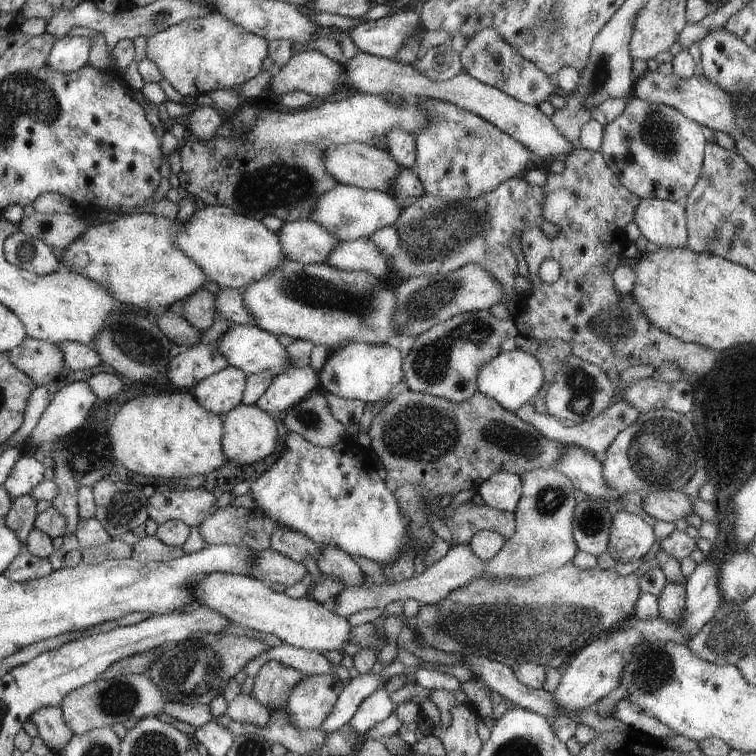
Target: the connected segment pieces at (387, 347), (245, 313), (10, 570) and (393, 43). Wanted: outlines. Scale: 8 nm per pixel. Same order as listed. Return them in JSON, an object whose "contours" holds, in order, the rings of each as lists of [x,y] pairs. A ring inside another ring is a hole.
{"contours":[[[[396,342],[380,345],[367,343],[347,343],[346,347],[331,350],[321,369],[324,392],[333,393],[344,399],[357,399],[366,404],[375,403],[403,387],[405,381],[404,358]]],[[[224,287],[215,294],[217,296],[217,312],[221,318],[226,317],[230,324],[249,325],[254,322],[253,314],[245,306],[243,294],[244,288],[242,287],[238,289]]],[[[23,550],[10,562],[1,575],[12,581],[25,582],[50,575],[52,572],[48,557],[39,558]]],[[[396,10],[384,18],[360,23],[358,27],[344,32],[354,41],[357,52],[394,59],[421,28],[419,14]]]]}

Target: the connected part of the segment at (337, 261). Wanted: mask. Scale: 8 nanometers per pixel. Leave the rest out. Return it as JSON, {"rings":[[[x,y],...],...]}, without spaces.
{"rings":[[[369,237],[341,241],[324,263],[346,271],[371,271],[374,278],[388,274],[387,255]]]}

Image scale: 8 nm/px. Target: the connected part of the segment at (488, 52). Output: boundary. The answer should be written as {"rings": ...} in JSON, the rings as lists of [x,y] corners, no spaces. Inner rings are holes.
{"rings":[[[494,28],[482,30],[476,37],[468,40],[468,45],[461,53],[461,62],[464,72],[486,85],[492,85],[501,92],[508,93],[510,97],[523,104],[538,106],[548,101],[558,86],[555,76],[550,76],[537,68],[532,61],[522,57]]]}

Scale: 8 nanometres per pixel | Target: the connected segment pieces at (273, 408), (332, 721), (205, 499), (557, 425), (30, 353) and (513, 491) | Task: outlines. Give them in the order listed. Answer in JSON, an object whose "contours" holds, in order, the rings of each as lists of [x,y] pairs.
{"contours":[[[[312,366],[292,367],[276,375],[273,383],[256,403],[265,412],[286,413],[291,407],[301,403],[318,386],[318,374]]],[[[372,672],[359,675],[357,678],[346,682],[345,689],[341,692],[341,697],[333,712],[327,717],[320,729],[325,730],[327,734],[339,730],[352,719],[352,716],[358,710],[358,706],[386,682],[388,681],[385,681],[382,676]]],[[[204,488],[154,492],[148,500],[147,512],[158,525],[179,519],[190,527],[199,526],[216,511],[215,502],[213,494]]],[[[623,399],[617,404],[611,405],[605,412],[602,412],[602,415],[599,415],[597,419],[586,421],[578,425],[560,422],[554,416],[548,415],[547,413],[539,414],[536,412],[533,402],[522,406],[516,414],[522,421],[525,421],[527,424],[532,424],[538,432],[548,437],[549,440],[560,441],[566,445],[576,445],[602,456],[608,449],[608,446],[614,441],[614,438],[616,438],[624,428],[627,428],[632,422],[635,422],[643,412]]],[[[28,336],[10,351],[10,360],[21,372],[28,373],[37,385],[46,385],[62,373],[65,354],[58,343]]],[[[499,471],[479,486],[478,493],[488,507],[515,513],[522,498],[523,481],[518,474]]]]}

